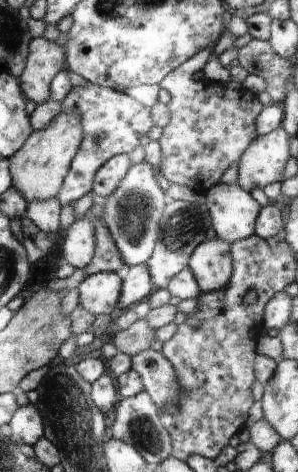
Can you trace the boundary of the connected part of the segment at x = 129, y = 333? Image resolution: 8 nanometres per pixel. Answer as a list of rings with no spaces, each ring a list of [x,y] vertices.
[[[138,319],[129,328],[120,330],[112,339],[112,344],[118,352],[129,354],[131,357],[148,350],[155,341],[156,331],[145,321]]]

